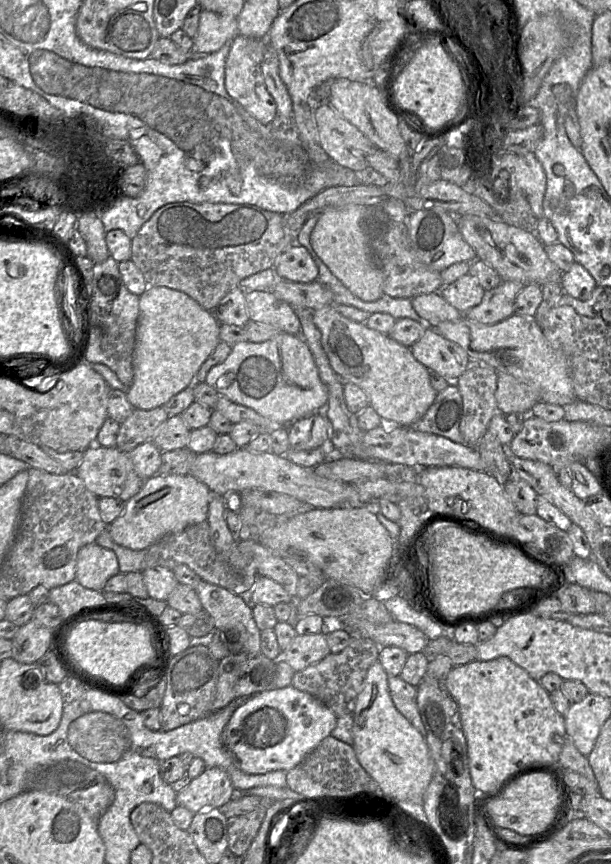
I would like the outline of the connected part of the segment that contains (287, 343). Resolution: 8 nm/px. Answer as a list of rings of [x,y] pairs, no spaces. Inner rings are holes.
[[[279,332],[273,338],[261,343],[248,341],[236,343],[225,361],[208,371],[205,382],[214,388],[219,396],[250,408],[281,425],[290,425],[301,418],[323,413],[328,403],[328,391],[320,378],[310,348],[300,335],[287,332]]]

